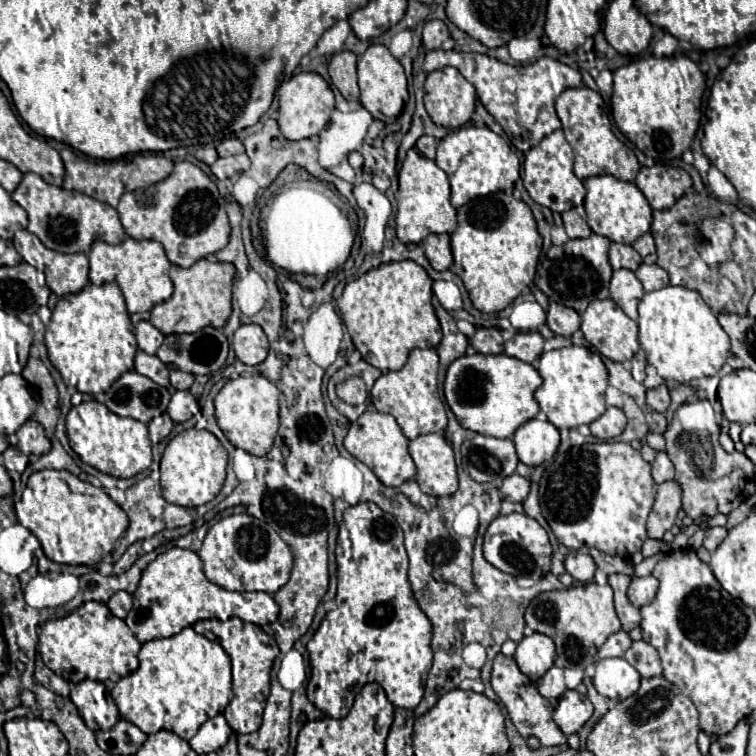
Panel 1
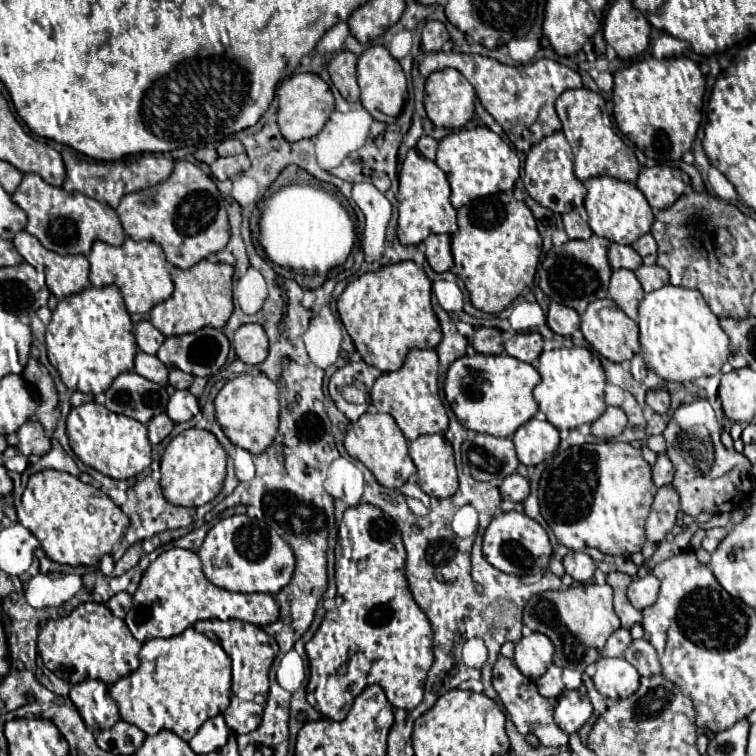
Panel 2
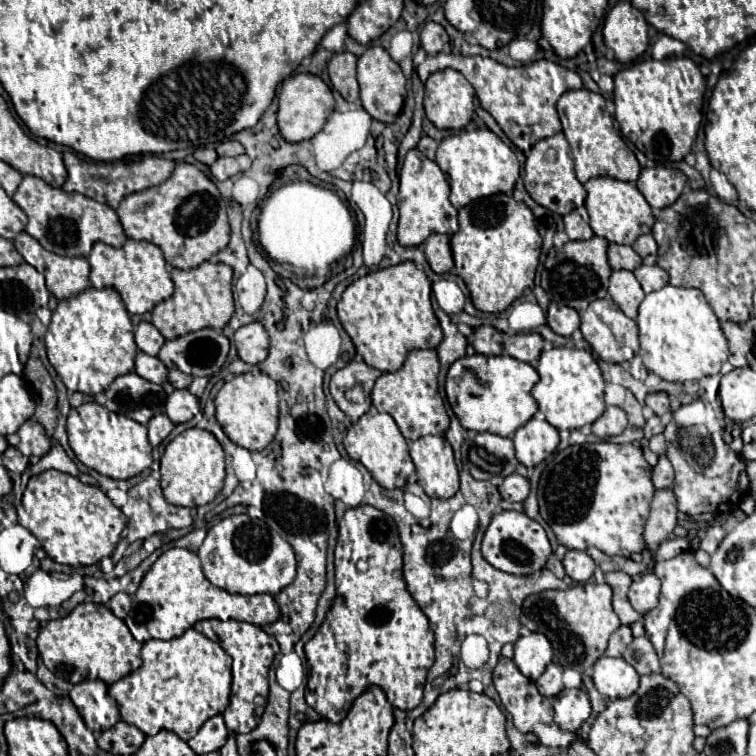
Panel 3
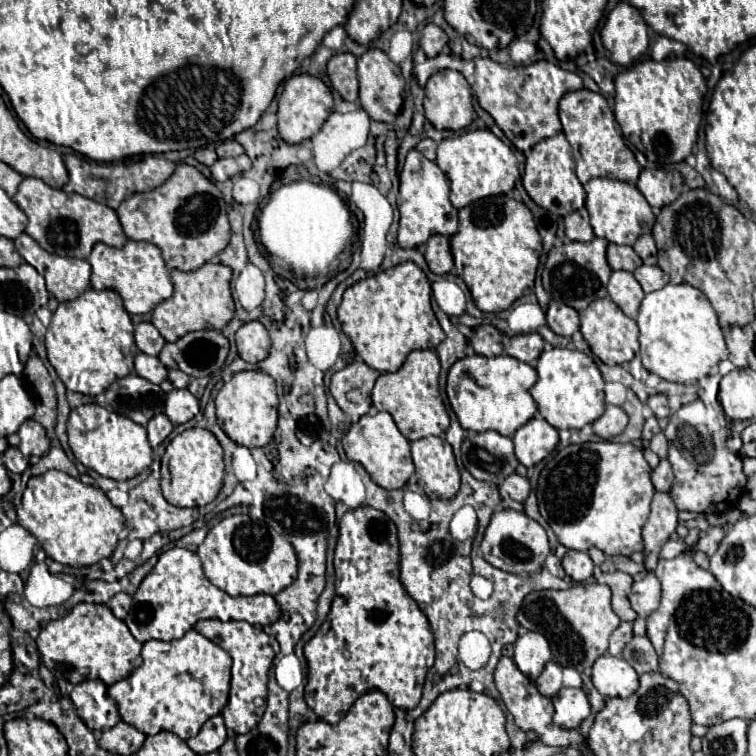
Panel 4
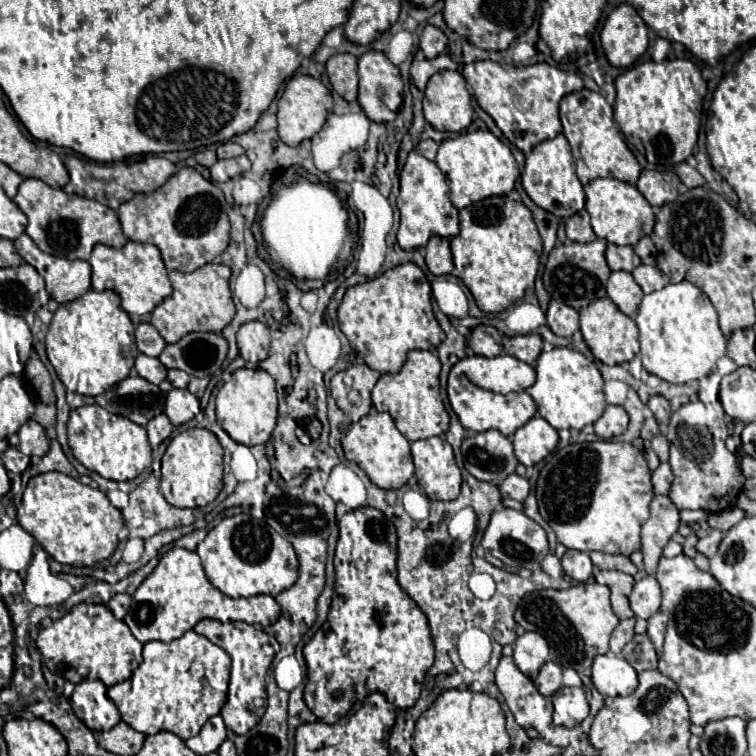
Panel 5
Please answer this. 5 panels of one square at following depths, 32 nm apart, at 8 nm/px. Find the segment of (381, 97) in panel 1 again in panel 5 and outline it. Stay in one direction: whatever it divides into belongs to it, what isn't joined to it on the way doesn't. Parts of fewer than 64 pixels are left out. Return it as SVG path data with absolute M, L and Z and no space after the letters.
M376 50L358 60L358 104L372 122L392 122L402 106L400 70Z

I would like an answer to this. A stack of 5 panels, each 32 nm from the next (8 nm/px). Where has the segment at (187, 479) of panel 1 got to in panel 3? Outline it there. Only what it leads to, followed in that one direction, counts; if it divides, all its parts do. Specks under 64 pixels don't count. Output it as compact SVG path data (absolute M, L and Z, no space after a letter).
M190 428L178 434L160 460L162 492L170 504L198 508L216 498L224 482L224 450L212 432L202 428Z

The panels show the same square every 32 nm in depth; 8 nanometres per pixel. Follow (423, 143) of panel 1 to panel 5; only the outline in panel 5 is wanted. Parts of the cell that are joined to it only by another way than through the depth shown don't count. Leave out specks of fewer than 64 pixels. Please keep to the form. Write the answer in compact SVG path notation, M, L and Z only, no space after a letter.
M422 140L416 148L422 156L426 156L428 160L434 160L436 158L436 150L438 150L438 144L434 140Z

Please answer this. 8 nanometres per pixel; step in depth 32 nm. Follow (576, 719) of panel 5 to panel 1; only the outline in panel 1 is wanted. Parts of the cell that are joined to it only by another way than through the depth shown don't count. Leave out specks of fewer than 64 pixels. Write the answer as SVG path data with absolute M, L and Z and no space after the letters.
M566 690L556 702L554 720L564 734L578 732L588 722L590 716L592 716L592 704L588 696L576 690Z

